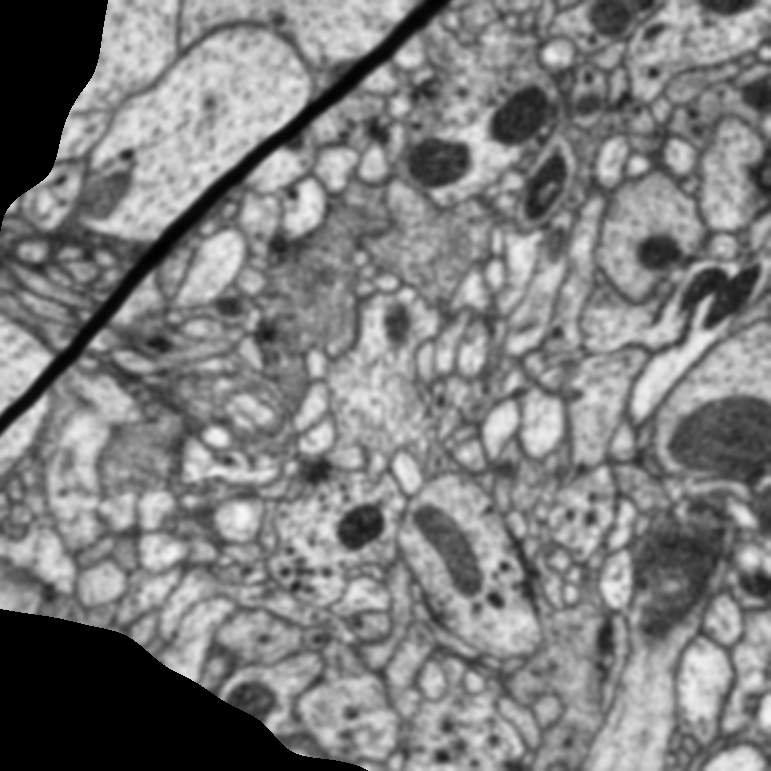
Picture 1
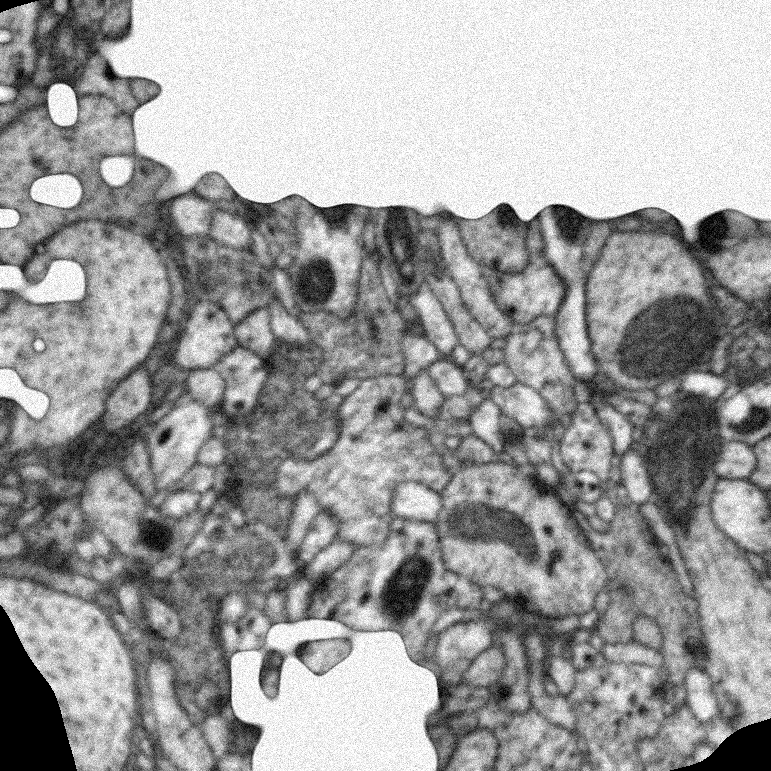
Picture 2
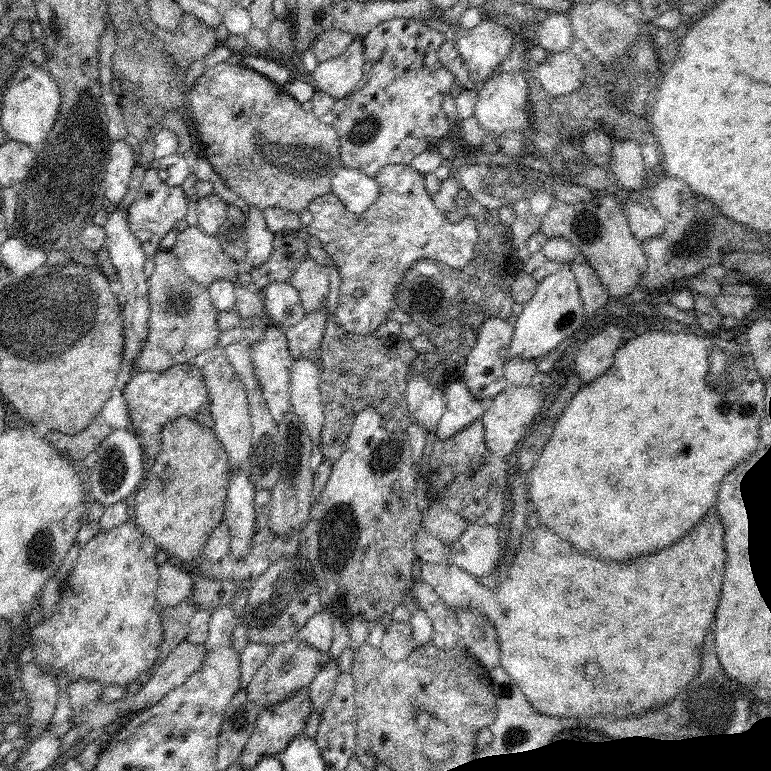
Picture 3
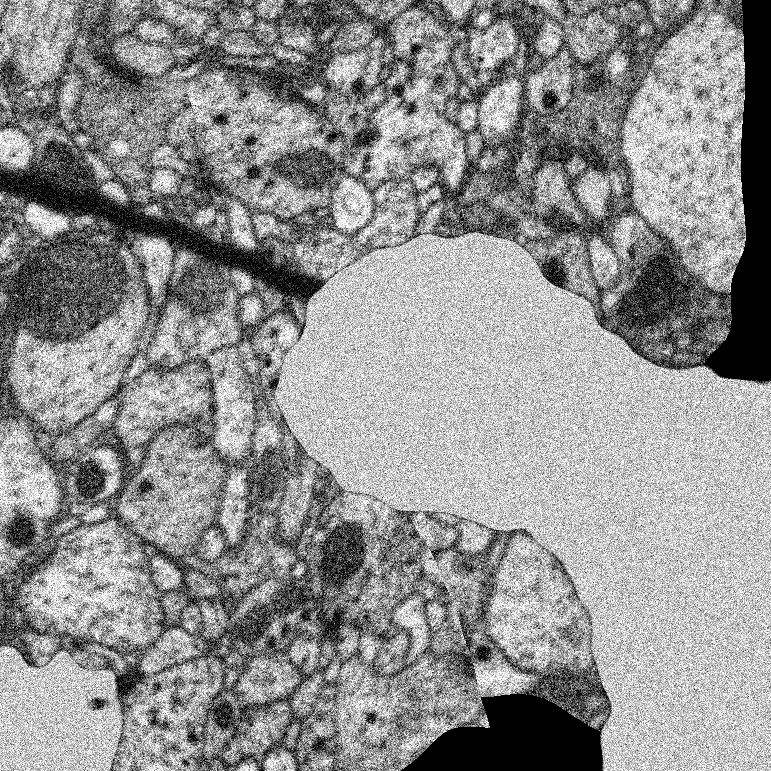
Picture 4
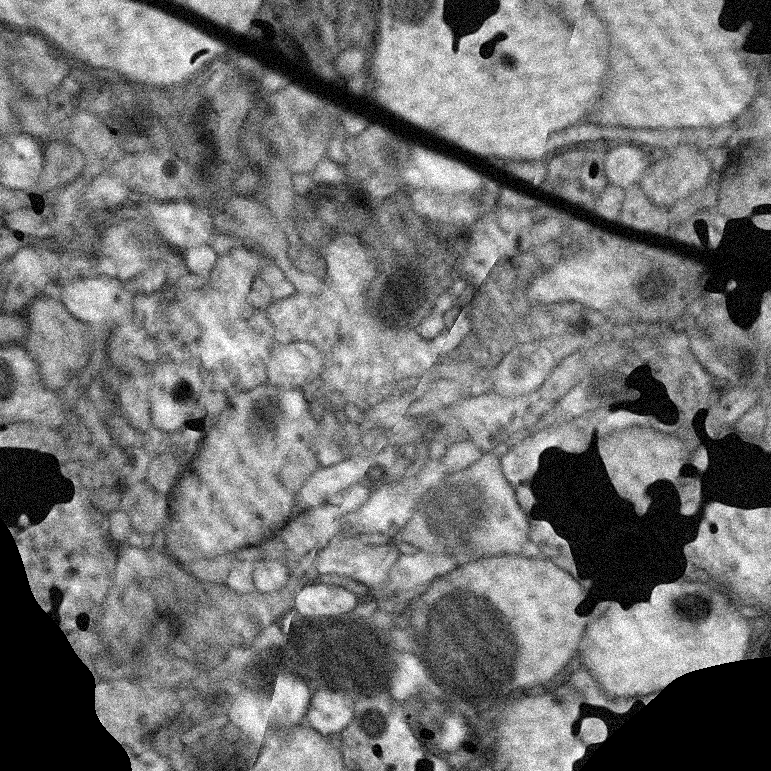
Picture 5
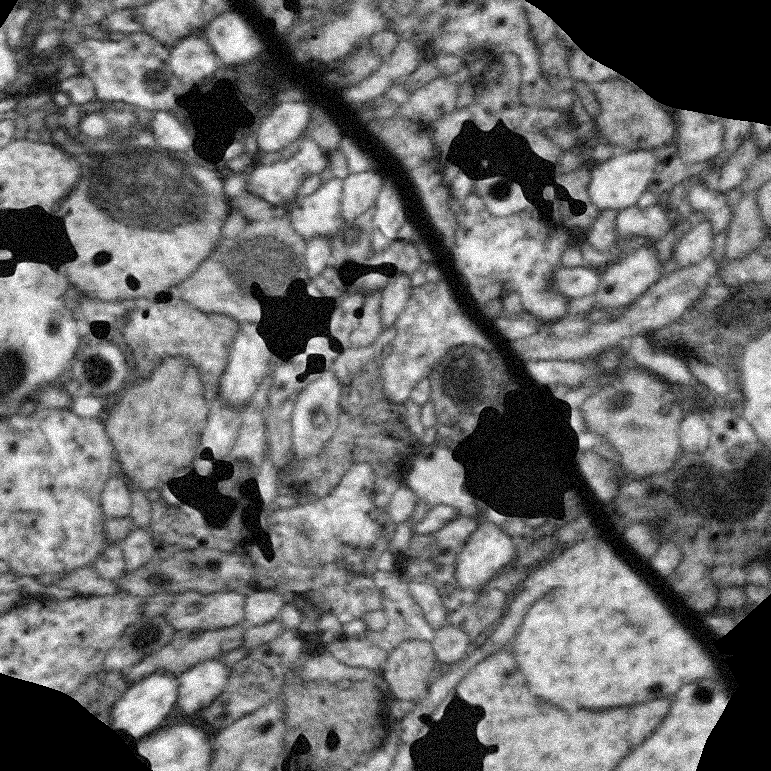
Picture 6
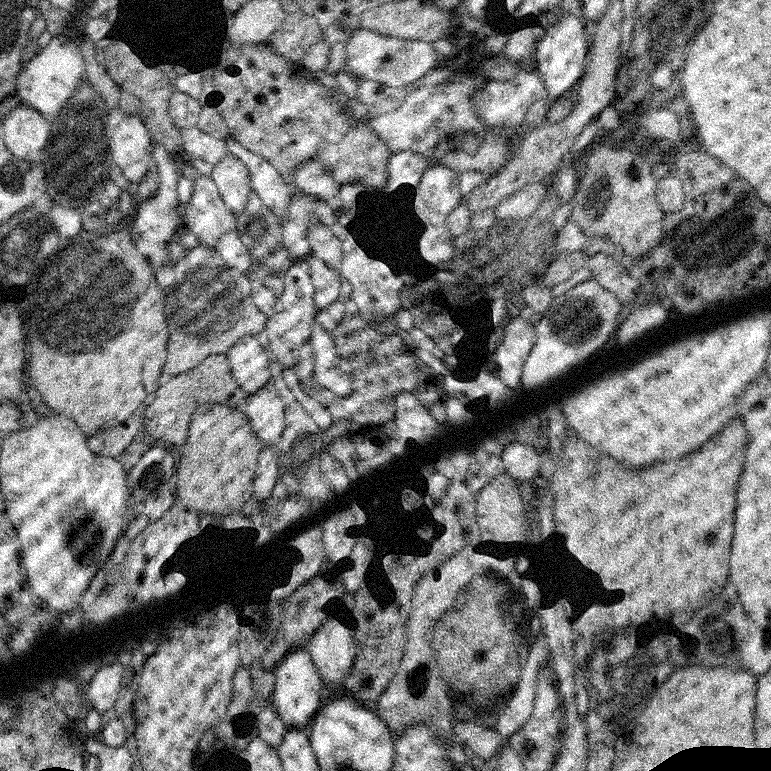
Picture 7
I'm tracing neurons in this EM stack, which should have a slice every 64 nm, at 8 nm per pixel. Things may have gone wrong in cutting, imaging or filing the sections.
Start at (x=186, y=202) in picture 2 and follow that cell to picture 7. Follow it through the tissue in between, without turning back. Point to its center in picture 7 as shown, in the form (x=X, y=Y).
(x=519, y=461)

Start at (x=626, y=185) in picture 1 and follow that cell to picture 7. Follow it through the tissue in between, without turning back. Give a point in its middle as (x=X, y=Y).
(x=218, y=462)

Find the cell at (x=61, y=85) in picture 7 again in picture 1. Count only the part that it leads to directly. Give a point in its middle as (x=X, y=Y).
(x=703, y=678)

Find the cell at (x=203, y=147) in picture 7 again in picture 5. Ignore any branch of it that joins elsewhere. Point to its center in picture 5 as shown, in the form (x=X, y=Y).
(x=296, y=534)

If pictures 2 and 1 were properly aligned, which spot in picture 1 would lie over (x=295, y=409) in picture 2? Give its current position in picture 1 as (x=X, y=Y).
(x=338, y=278)

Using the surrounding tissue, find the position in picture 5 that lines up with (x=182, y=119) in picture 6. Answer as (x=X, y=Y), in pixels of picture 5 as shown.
(x=383, y=675)

